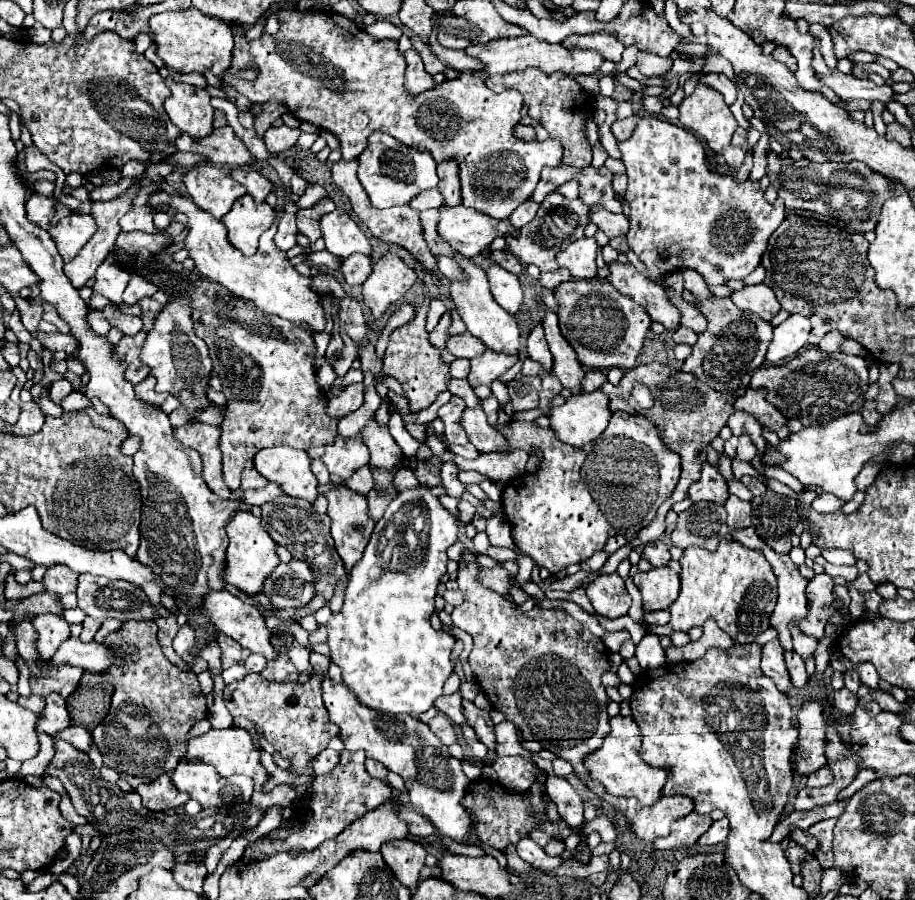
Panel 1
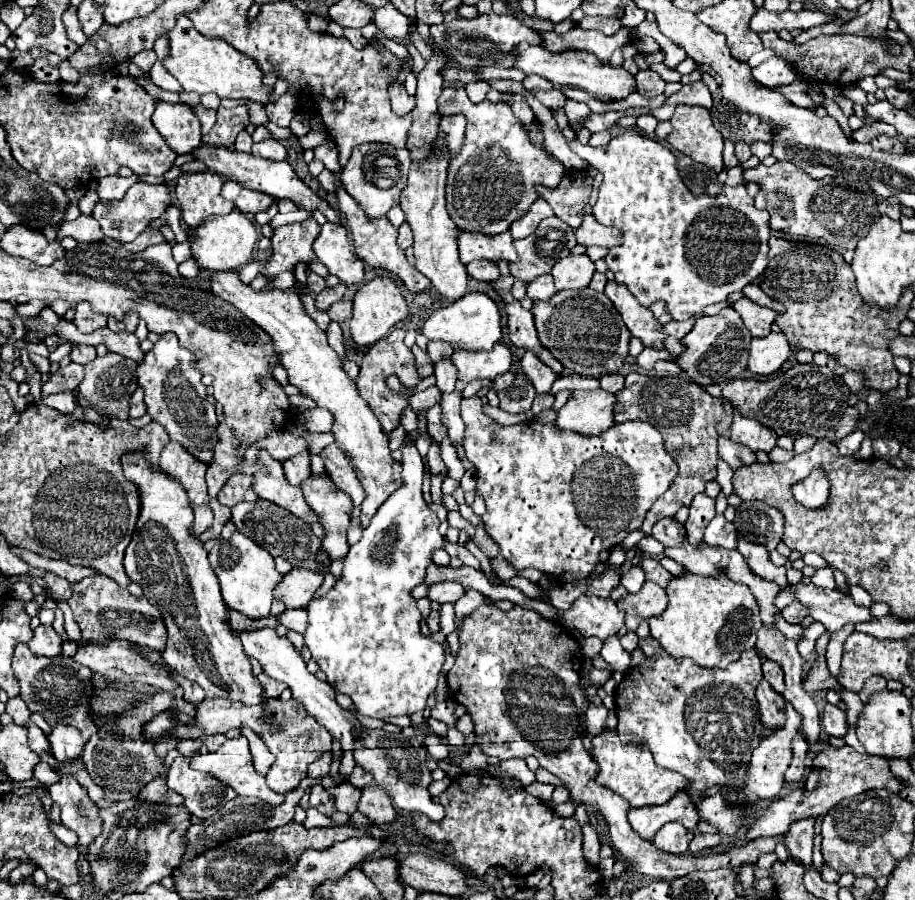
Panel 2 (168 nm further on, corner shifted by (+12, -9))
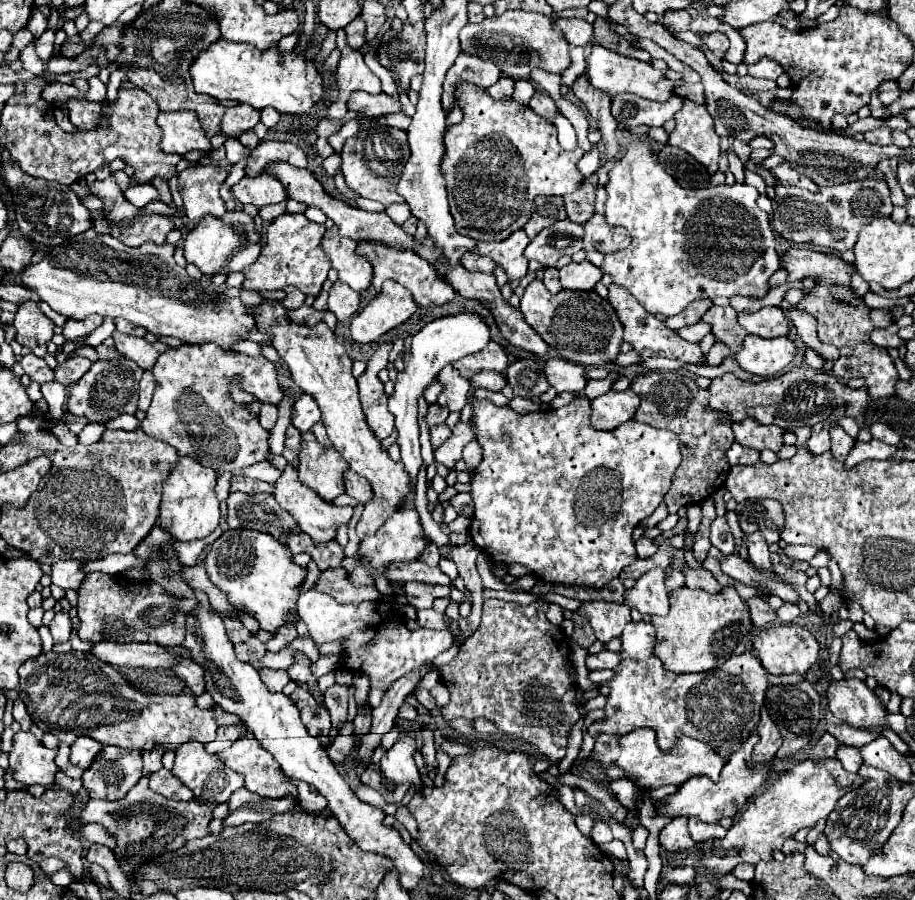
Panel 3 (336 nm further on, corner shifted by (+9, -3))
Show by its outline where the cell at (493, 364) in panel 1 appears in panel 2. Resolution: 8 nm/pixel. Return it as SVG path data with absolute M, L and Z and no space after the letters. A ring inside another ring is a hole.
M498 342L488 352L454 350L452 364L456 366L456 376L458 376L456 390L464 390L464 386L472 380L486 378L486 376L488 380L494 380L496 376L508 372L512 364L512 354L508 346Z

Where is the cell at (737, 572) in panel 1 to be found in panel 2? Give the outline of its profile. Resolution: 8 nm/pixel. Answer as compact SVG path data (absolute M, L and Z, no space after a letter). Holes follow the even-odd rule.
M686 572L680 578L674 578L668 588L668 608L664 614L650 618L650 634L656 638L656 642L674 658L690 658L702 668L726 668L730 662L738 660L744 650L754 648L756 644L756 632L762 626L760 612L756 598L744 584L732 582L726 574L720 574L718 578L702 578L696 574Z

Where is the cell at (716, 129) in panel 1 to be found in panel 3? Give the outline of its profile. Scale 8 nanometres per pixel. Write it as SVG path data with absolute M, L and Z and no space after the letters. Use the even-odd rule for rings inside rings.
M685 100L683 108L675 114L675 130L669 134L667 144L683 148L709 172L717 172L719 158L719 134L715 132L713 118L703 104Z

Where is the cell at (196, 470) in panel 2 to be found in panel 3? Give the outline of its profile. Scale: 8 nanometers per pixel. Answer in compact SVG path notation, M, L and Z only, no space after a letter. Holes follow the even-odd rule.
M179 456L177 466L171 470L167 480L163 482L163 498L161 498L161 524L179 540L195 540L209 536L217 526L221 518L219 500L215 498L215 482L217 472L201 466L197 460Z

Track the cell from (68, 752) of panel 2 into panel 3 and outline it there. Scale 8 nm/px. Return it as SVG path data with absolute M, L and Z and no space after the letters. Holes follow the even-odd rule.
M79 736L75 738L75 742L71 744L71 756L69 760L77 766L81 766L85 770L87 764L91 764L91 760L95 758L95 754L101 750L101 742L89 738L89 736Z

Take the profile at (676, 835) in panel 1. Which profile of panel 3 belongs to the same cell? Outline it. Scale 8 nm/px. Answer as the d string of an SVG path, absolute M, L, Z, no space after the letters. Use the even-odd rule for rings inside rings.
M673 818L661 832L659 832L659 842L663 848L669 852L685 852L695 846L695 842L689 836L687 830L687 818Z

